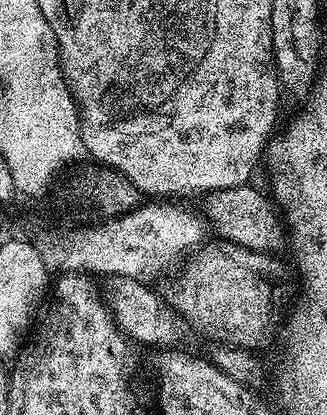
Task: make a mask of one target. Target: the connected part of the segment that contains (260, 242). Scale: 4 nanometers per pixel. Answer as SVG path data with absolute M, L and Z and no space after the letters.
M251 184L219 189L207 194L203 198L203 216L207 224L217 233L217 238L232 241L255 253L266 253L269 255L279 254L279 249L286 245L286 225L281 216L272 210L273 202L263 197L260 193L252 190Z

